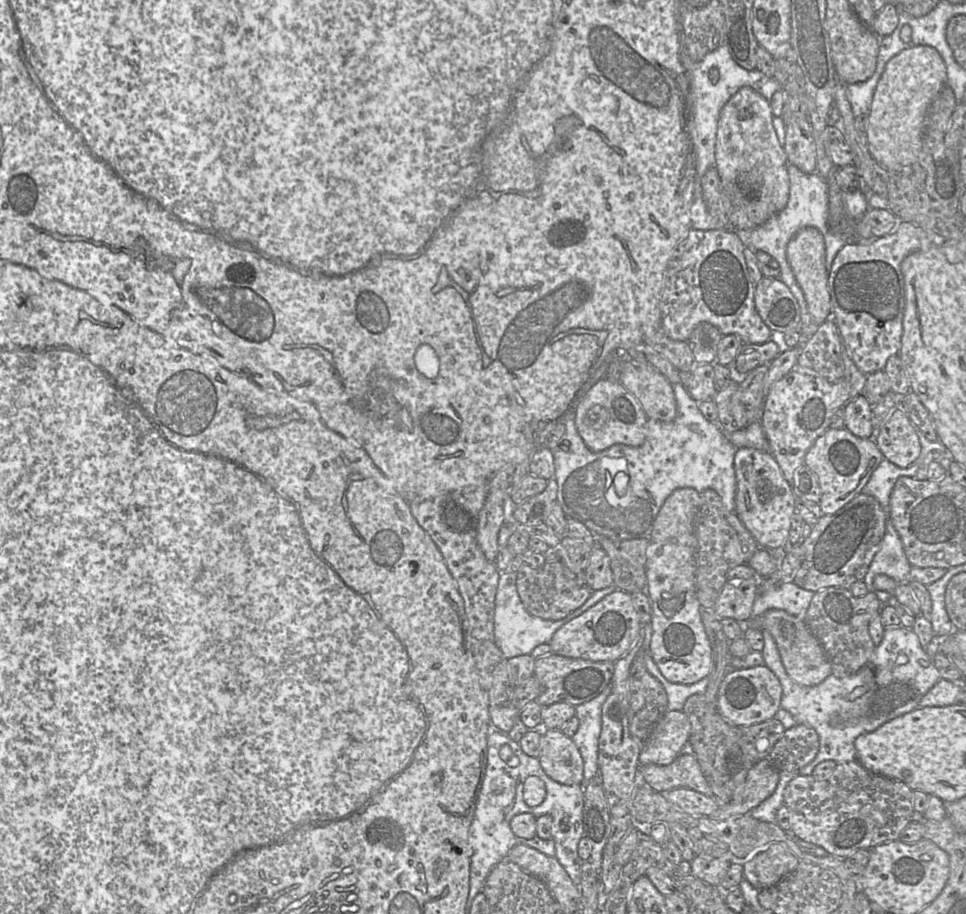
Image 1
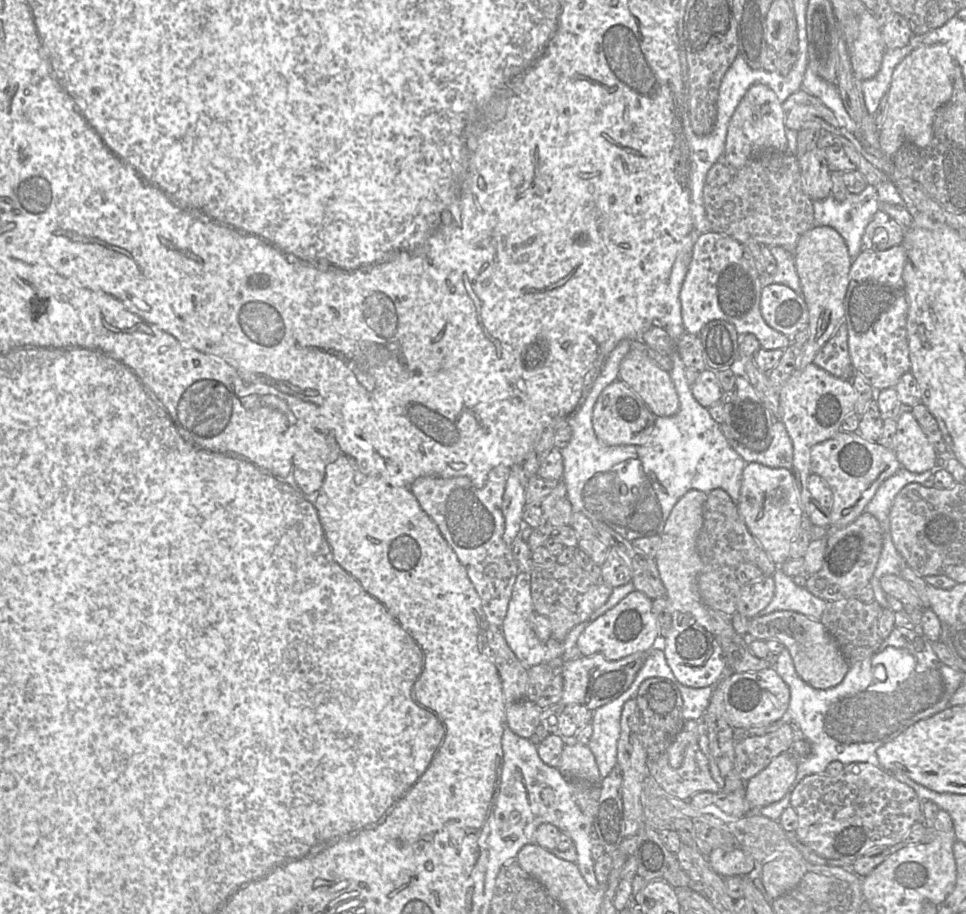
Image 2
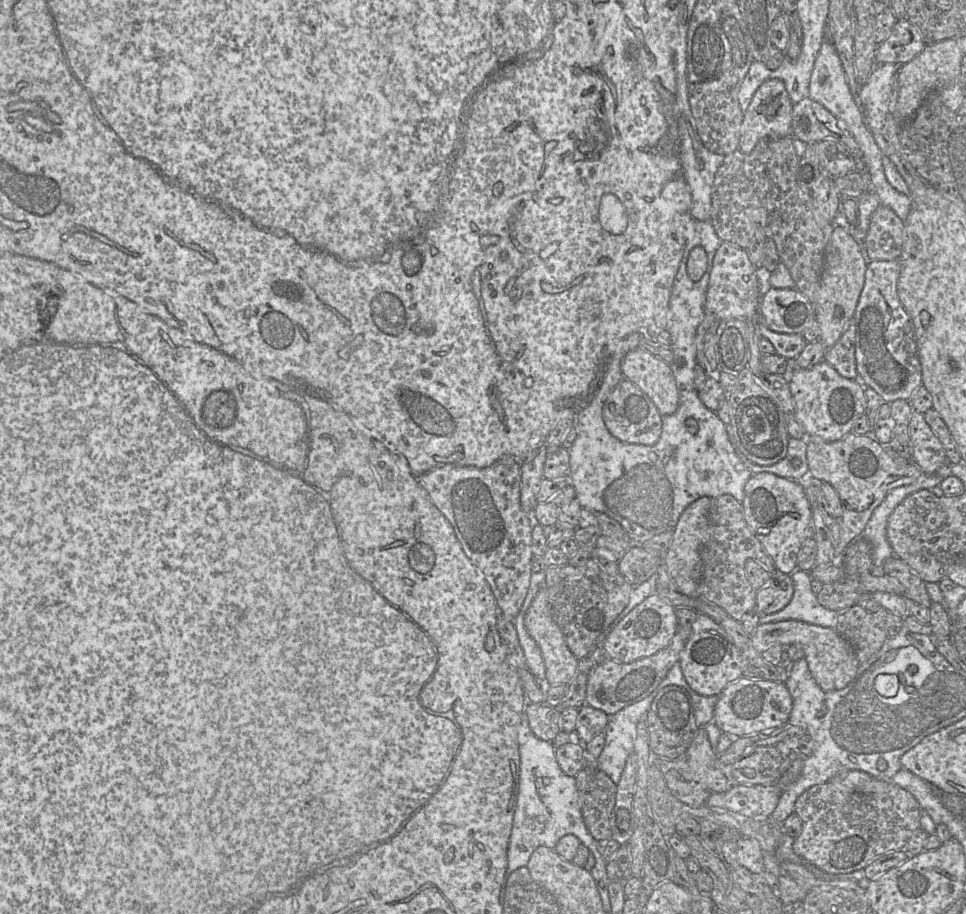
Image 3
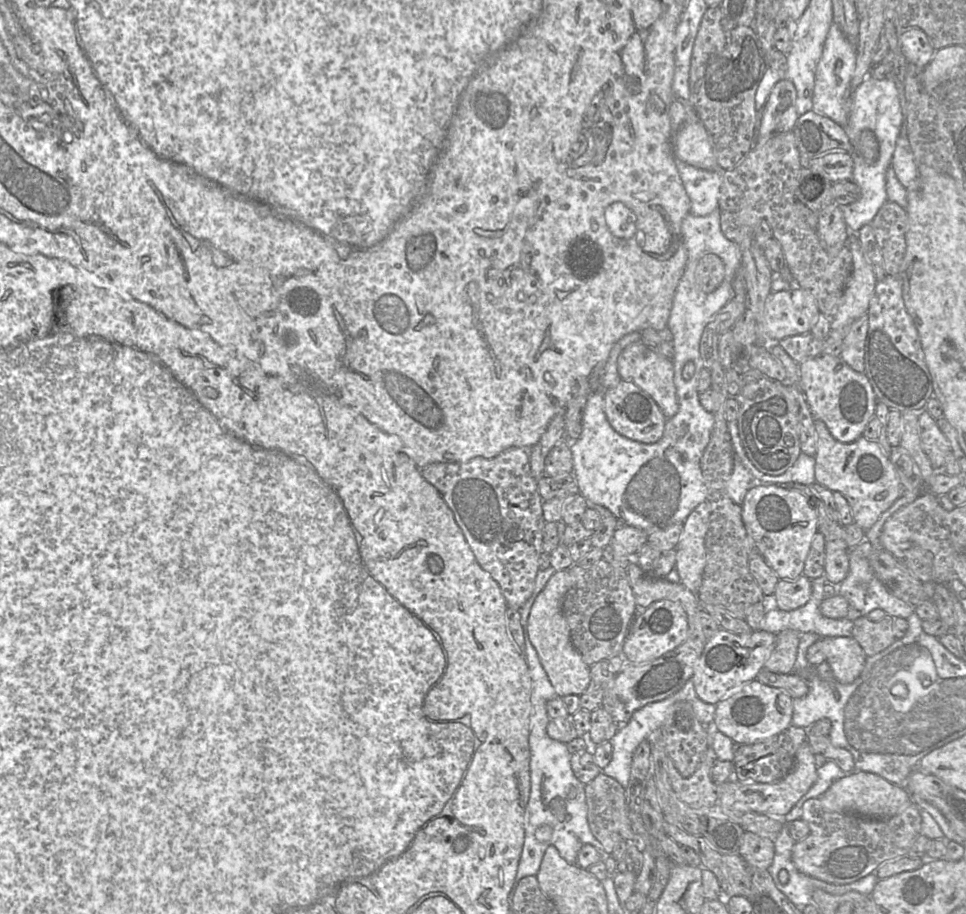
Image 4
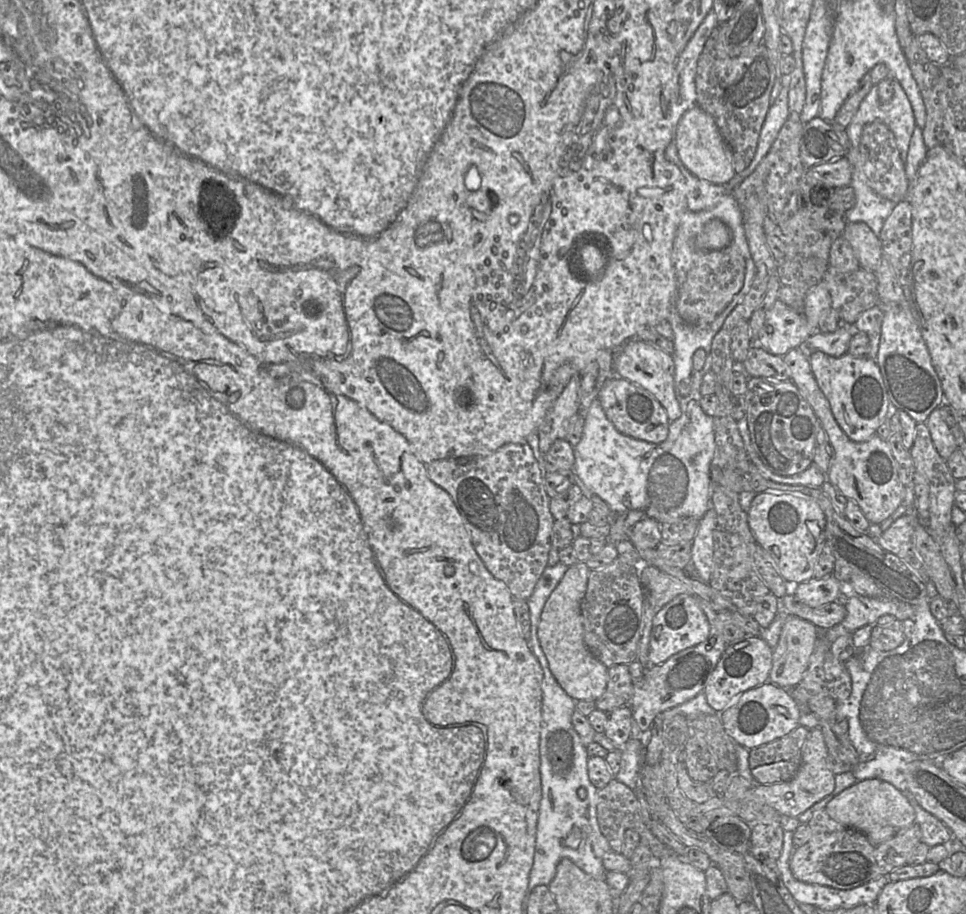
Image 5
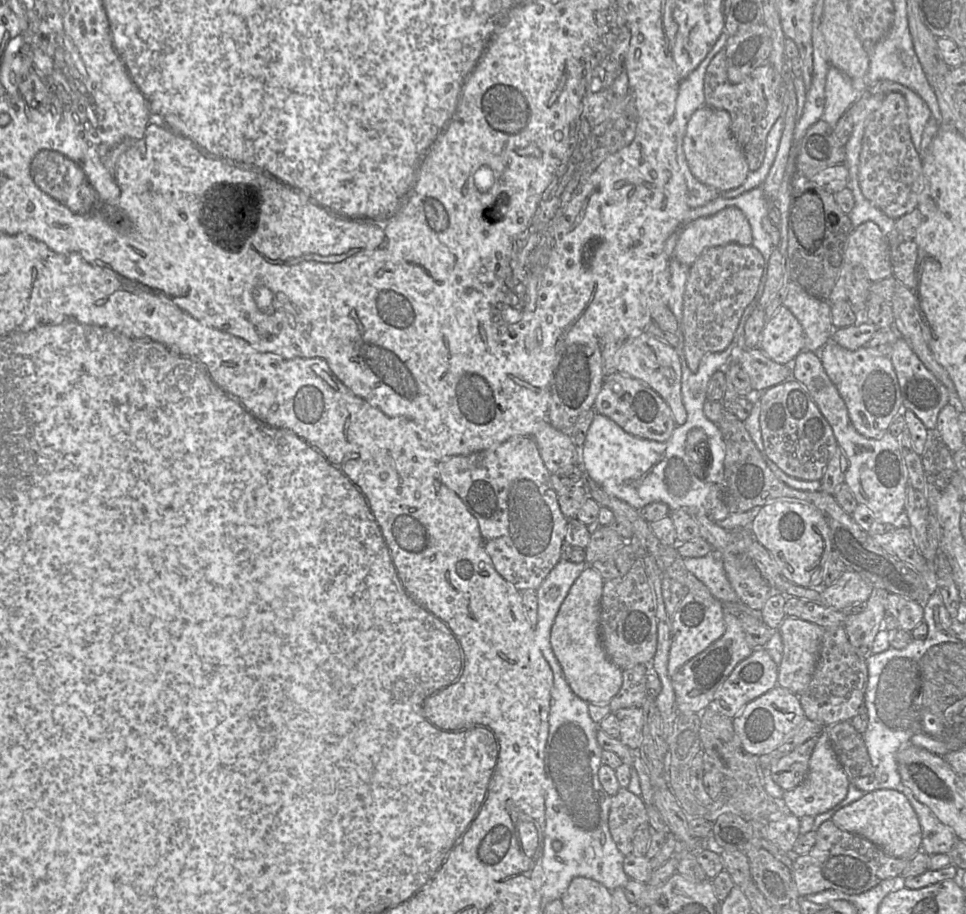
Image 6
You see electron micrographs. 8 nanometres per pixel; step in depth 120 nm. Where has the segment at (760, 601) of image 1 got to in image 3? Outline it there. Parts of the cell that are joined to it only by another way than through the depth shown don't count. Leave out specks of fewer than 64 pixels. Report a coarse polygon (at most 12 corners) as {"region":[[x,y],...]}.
{"region":[[791,575],[794,593],[760,624],[796,620],[836,629],[838,613],[822,606],[812,577]]}

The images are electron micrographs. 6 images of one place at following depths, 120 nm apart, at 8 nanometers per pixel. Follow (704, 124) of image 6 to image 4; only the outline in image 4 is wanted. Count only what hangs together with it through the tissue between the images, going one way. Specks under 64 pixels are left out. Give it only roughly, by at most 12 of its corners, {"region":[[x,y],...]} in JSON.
{"region":[[691,120],[672,138],[674,156],[718,170],[708,133]]}

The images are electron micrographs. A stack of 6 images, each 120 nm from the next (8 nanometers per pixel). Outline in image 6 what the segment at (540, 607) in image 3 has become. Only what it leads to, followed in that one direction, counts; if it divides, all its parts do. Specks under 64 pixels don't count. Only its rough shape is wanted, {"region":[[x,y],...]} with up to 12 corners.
{"region":[[591,565],[550,633],[572,691],[609,704],[622,669],[599,633],[604,580]]}

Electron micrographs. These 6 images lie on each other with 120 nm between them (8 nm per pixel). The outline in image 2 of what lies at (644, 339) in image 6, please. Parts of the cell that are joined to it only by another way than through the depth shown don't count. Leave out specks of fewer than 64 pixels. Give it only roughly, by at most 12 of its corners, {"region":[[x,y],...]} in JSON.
{"region":[[640,352],[619,379],[655,417],[679,410],[669,372]]}

